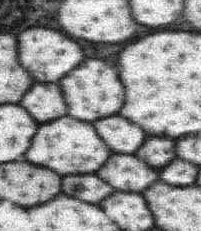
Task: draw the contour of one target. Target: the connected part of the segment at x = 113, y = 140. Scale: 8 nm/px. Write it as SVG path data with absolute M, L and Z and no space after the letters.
M116 115L94 121L92 125L98 131L98 137L114 153L134 153L144 141L144 133L140 127L128 123L126 119L120 119Z

